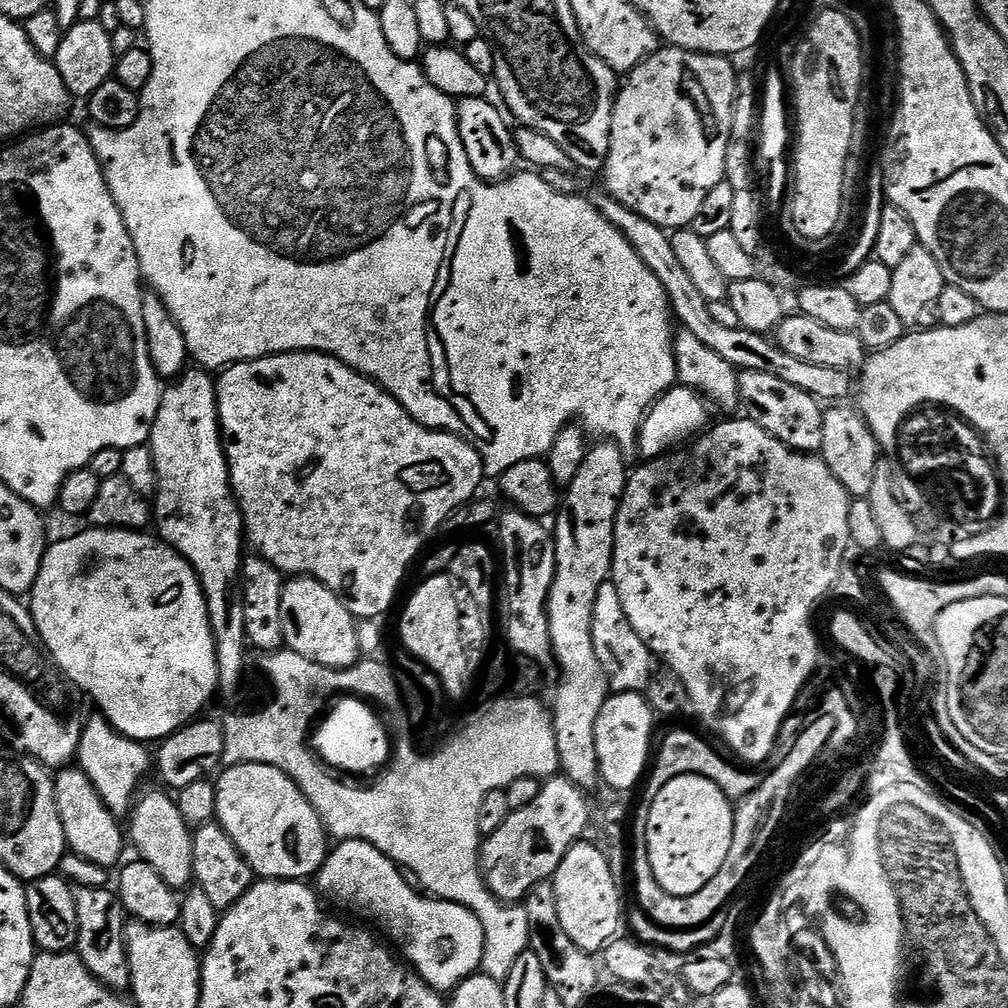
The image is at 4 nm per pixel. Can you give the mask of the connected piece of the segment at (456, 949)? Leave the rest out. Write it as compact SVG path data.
M342 840L329 851L328 859L314 877L314 884L334 903L349 908L354 915L361 916L364 920L373 920L382 931L389 932L400 943L399 951L412 971L417 972L434 991L441 994L451 993L466 978L481 971L480 963L484 957L482 922L478 922L478 918L473 912L466 910L466 906L458 906L449 900L438 900L431 895L421 894L415 887L412 889L404 881L403 875L405 876L405 873L396 863L390 857L383 856L372 844L365 840Z

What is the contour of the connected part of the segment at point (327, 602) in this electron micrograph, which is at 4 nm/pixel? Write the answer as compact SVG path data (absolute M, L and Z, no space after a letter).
M294 576L285 583L282 590L282 634L285 645L291 651L302 654L302 658L310 658L310 662L327 668L348 668L356 663L362 656L356 633L357 623L357 617L352 616L344 603L320 580L312 576Z

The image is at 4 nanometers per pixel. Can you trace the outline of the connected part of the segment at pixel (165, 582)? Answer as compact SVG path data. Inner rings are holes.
M89 527L87 531L80 532L77 536L68 536L57 544L47 545L40 573L30 593L32 621L36 624L38 634L57 668L83 695L85 692L101 708L97 709L121 736L128 736L132 740L141 742L149 742L148 740L163 742L184 725L197 719L203 713L200 711L211 702L212 695L218 692L220 675L218 674L216 643L212 633L212 623L208 617L208 607L204 601L204 592L200 589L200 577L196 575L196 571L188 565L184 557L179 556L172 547L155 535L144 536L148 534L143 531L126 532L122 528Z

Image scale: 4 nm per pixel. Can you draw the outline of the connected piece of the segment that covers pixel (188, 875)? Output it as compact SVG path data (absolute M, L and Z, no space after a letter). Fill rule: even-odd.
M167 791L164 792L148 792L145 796L143 793L135 801L130 813L130 844L131 847L132 844L136 847L135 855L139 859L145 860L147 864L154 866L154 870L158 870L158 875L162 877L162 882L166 882L166 886L184 890L194 880L194 832L182 818L175 799Z

